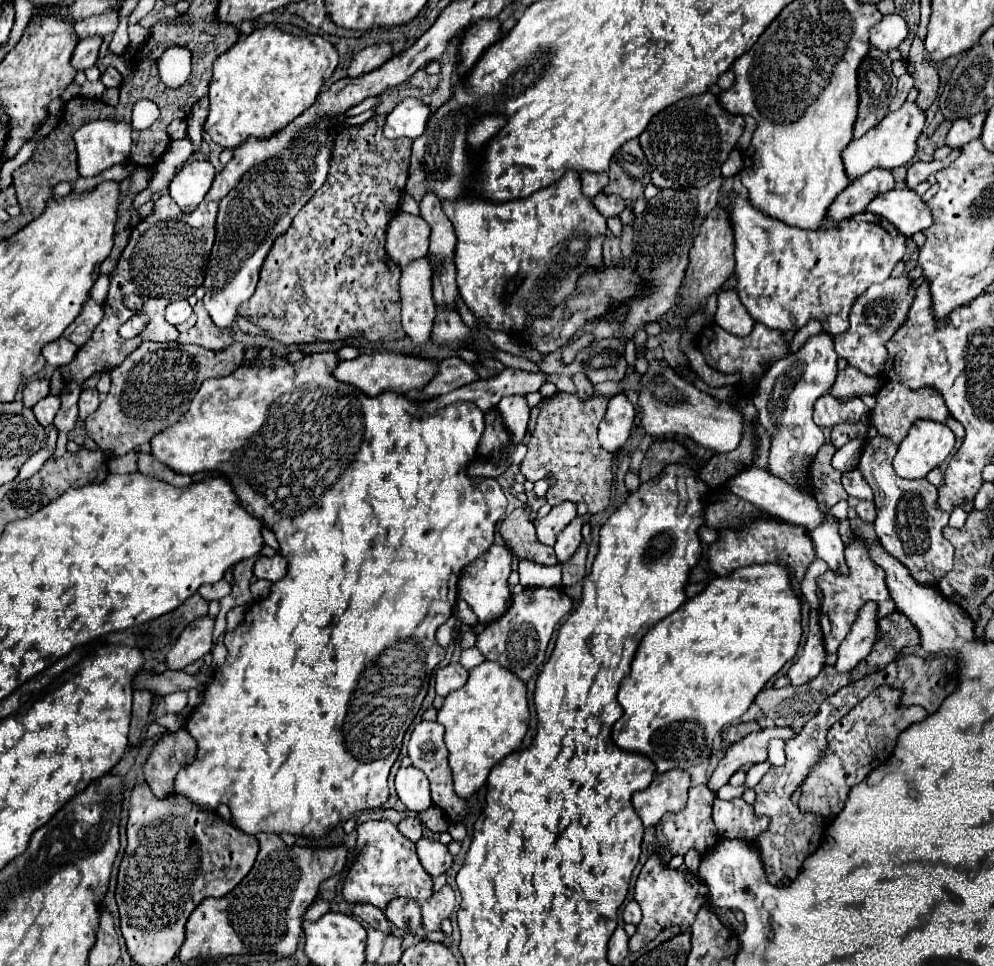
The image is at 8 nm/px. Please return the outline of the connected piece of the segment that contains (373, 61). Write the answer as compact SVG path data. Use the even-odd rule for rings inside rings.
M381 43L381 45L371 45L363 51L359 51L355 55L355 59L351 61L351 67L349 67L349 77L357 77L357 75L363 75L363 73L369 73L377 67L381 67L383 63L387 63L393 55L393 47L391 43Z

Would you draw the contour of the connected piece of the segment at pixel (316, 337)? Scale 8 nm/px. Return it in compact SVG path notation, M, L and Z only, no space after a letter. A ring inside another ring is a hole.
M375 115L369 121L355 125L355 127L347 127L345 131L341 131L337 135L335 147L333 147L333 157L331 157L331 171L329 171L329 177L325 181L325 187L321 187L321 191L317 191L317 195L311 197L311 201L293 219L287 233L283 233L273 243L273 249L269 251L269 257L263 263L255 295L249 301L241 303L241 307L237 309L237 313L241 317L245 317L247 321L265 329L269 333L269 339L275 339L283 345L301 345L301 343L315 343L315 341L337 341L337 339L359 339L359 337L367 339L367 341L389 341L389 339L403 339L405 337L405 331L401 327L401 297L399 297L401 269L395 263L391 263L387 257L385 231L387 231L387 225L393 219L393 215L397 215L397 211L399 211L399 199L403 195L407 175L409 175L407 171L409 171L409 155L411 155L411 143L413 141L411 139L399 139L399 141L385 139L383 125L385 125L385 115Z

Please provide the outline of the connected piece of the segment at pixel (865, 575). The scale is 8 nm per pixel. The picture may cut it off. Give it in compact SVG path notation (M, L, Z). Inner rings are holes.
M853 537L851 545L845 551L845 559L849 565L849 575L841 577L841 575L833 575L831 571L827 571L823 577L819 577L819 587L823 589L823 601L819 607L819 625L823 631L823 643L825 643L825 651L827 653L835 653L839 643L845 639L845 635L849 633L851 625L855 623L859 609L867 603L873 601L879 605L879 619L883 619L885 615L891 615L895 611L895 603L893 597L887 589L885 583L885 571L881 567L877 567L867 551L865 551L865 543L861 537Z

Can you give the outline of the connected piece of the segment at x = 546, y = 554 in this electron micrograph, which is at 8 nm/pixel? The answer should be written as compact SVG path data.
M521 505L513 513L509 513L499 527L503 541L511 549L517 549L517 555L521 559L529 559L539 565L555 565L557 557L553 547L547 547L537 541L535 525L529 519L529 515L531 515L529 505Z

